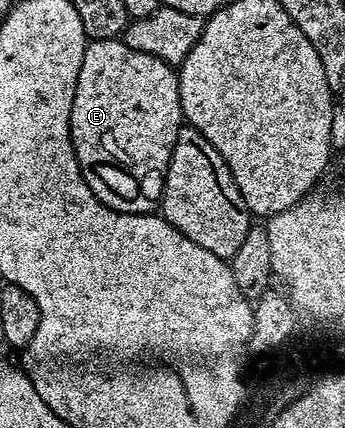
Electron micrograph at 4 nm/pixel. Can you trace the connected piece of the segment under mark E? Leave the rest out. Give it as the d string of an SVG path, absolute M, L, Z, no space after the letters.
M117 38L87 41L84 64L80 64L80 76L76 80L72 100L70 135L80 172L88 188L92 188L105 206L121 214L148 214L159 209L170 150L176 144L176 136L183 125L175 67L156 56L148 56L148 52L128 48L128 44Z

